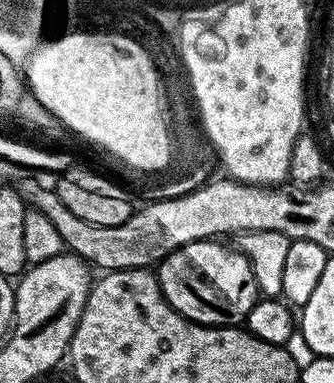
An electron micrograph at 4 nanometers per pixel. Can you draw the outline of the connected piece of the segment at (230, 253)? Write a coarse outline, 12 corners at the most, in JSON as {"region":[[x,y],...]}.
{"region":[[193,242],[156,267],[168,304],[241,327],[260,297],[241,250]]}

